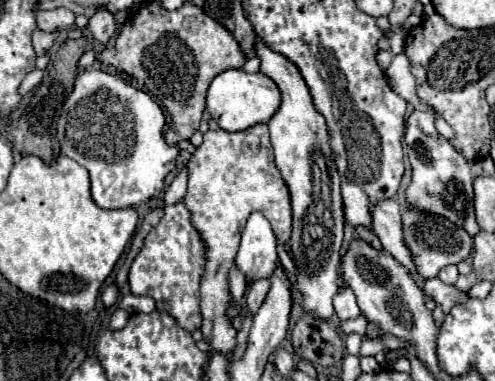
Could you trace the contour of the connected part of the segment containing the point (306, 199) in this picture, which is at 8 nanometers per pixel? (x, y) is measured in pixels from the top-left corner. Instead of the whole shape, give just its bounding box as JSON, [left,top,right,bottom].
[256,35,342,319]

